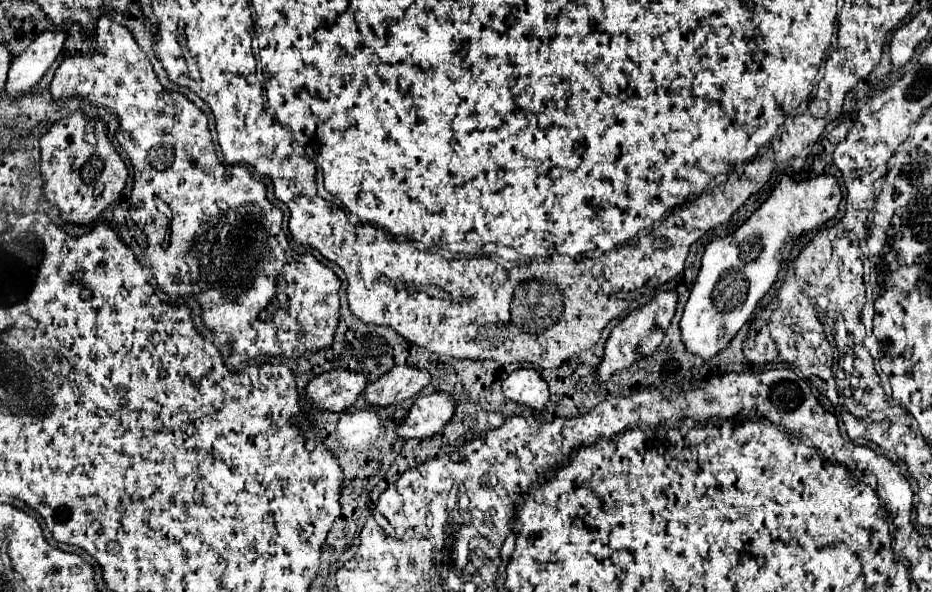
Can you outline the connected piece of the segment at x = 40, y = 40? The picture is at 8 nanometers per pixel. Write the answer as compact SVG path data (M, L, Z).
M52 29L40 33L22 55L12 59L4 93L16 95L30 91L56 61L66 37L68 29Z

